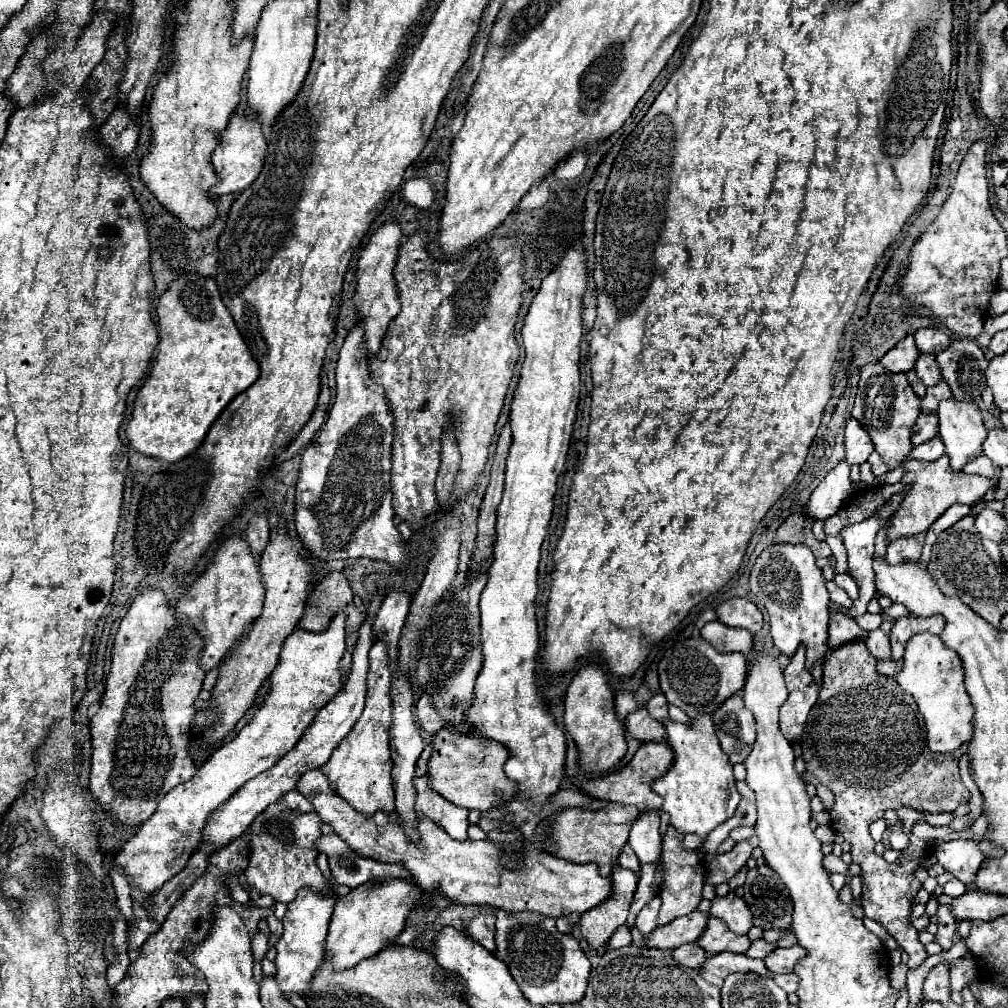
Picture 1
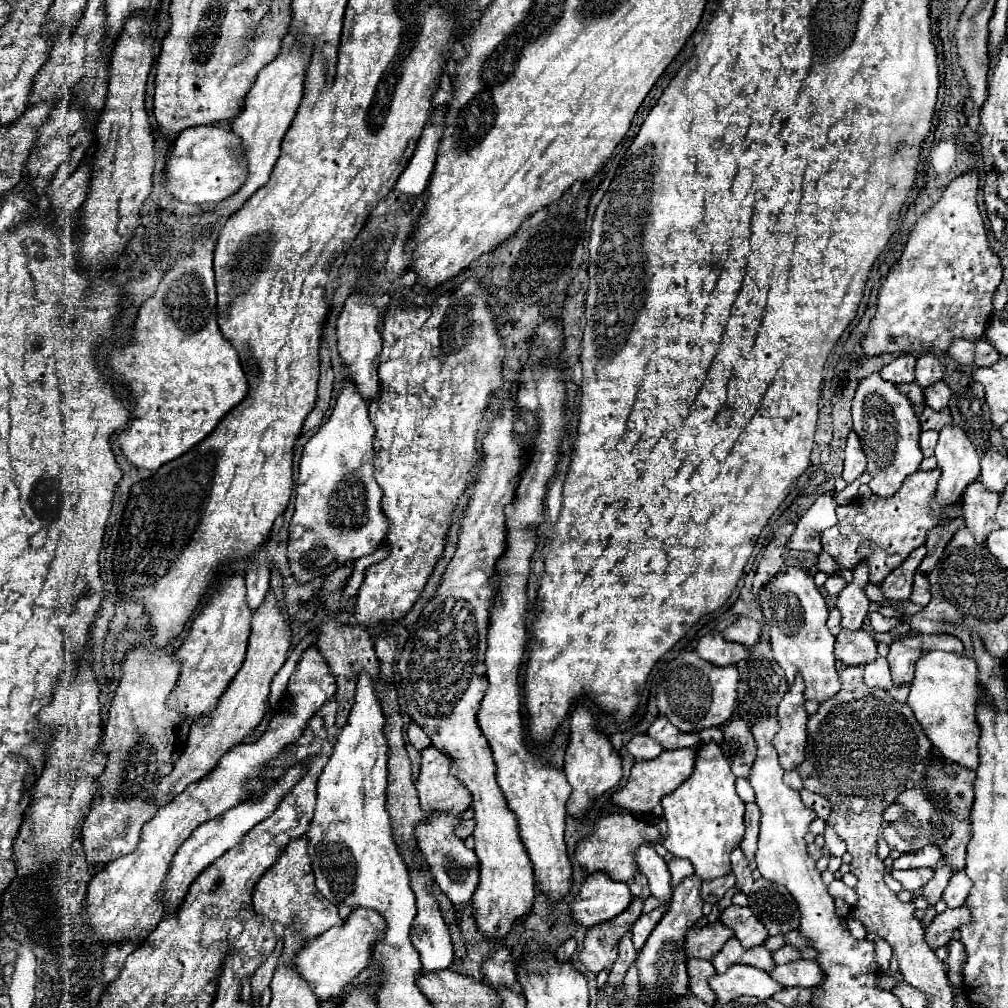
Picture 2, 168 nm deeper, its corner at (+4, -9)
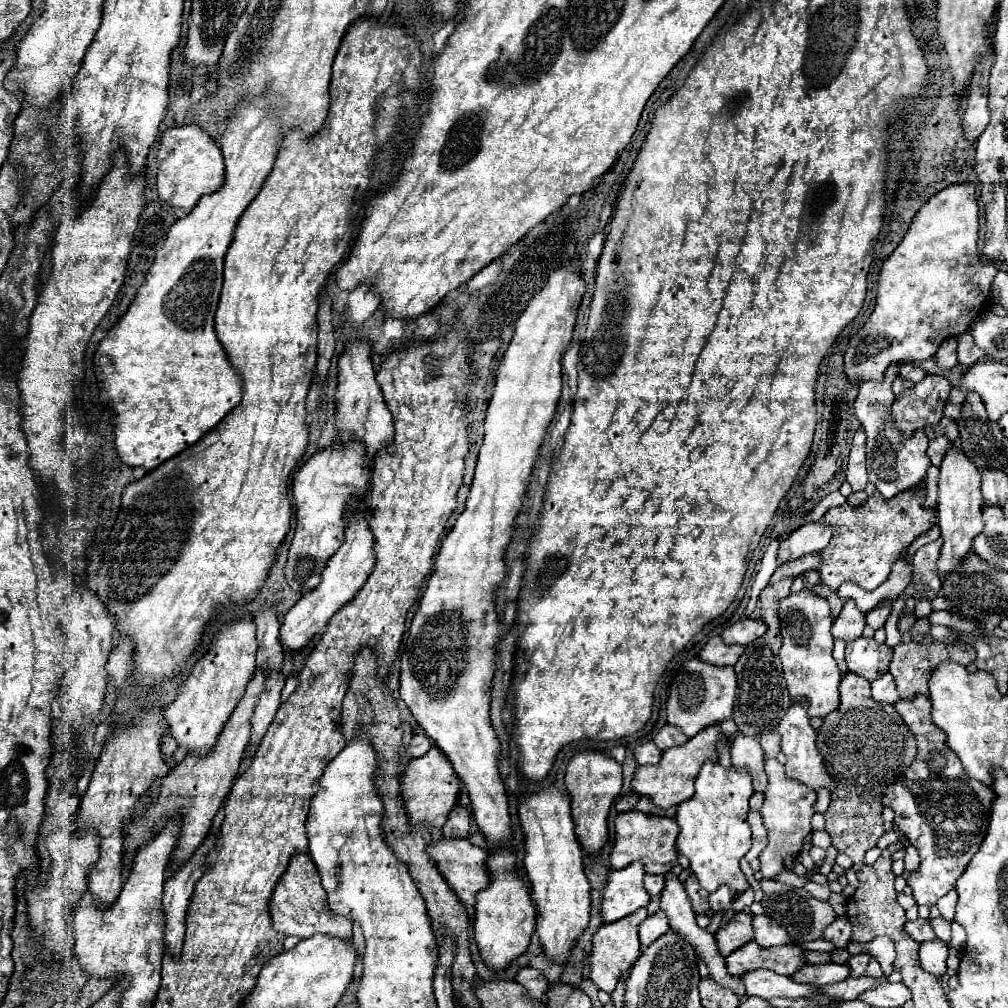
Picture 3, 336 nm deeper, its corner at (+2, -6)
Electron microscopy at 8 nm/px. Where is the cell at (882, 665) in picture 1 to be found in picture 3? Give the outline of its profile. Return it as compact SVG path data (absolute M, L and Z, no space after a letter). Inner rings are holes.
M917 695L913 701L897 703L895 709L917 739L917 755L907 771L883 791L881 803L895 811L895 823L919 851L919 869L909 875L907 885L913 889L917 905L931 907L953 889L953 883L963 875L971 857L981 847L995 793L991 787L965 775L955 751L945 743L945 733L931 721L931 703L927 697Z

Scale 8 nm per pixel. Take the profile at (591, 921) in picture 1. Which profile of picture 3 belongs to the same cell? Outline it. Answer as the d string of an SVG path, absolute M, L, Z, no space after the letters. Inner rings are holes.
M637 909L633 915L627 915L625 919L605 923L595 935L593 935L593 953L589 957L591 963L591 979L593 983L603 989L605 993L613 993L617 987L617 981L627 975L627 971L633 967L633 963L641 955L641 943L639 943L639 925L647 919L647 909Z

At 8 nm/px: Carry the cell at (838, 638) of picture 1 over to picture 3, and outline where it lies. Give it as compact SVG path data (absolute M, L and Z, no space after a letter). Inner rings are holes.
M859 637L859 639L847 641L845 659L847 659L849 671L865 677L867 681L887 673L891 657L893 657L893 649L887 645L879 645L873 637L869 639Z

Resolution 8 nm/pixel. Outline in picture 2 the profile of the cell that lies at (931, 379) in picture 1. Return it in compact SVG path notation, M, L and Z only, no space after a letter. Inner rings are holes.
M939 380L939 382L931 384L931 386L927 386L927 390L923 390L923 394L925 394L925 404L927 406L931 406L933 410L941 410L941 408L947 406L951 390L943 380Z

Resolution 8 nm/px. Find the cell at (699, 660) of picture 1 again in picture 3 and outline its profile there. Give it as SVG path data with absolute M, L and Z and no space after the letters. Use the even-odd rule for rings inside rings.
M689 659L683 663L681 673L671 685L671 697L667 699L667 721L673 727L679 727L687 737L697 735L705 727L729 719L733 711L737 689L737 677L733 667L715 667L699 659Z

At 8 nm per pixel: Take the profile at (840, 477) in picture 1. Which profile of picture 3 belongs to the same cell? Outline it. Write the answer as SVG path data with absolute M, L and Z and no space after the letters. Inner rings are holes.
M805 523L795 529L779 547L777 565L795 561L809 553L819 553L831 539L831 527L823 523Z

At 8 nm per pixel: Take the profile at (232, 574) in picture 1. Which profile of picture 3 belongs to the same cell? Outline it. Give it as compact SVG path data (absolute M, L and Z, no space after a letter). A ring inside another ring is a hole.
M245 617L237 623L223 625L221 631L213 637L209 651L191 669L189 677L179 689L177 699L163 713L173 739L177 745L187 749L187 755L207 755L217 745L219 733L223 731L227 719L241 701L247 683L255 673L255 651L255 623Z

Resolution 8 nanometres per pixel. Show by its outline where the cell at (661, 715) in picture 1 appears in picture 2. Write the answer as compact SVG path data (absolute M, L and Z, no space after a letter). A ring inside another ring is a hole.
M659 716L649 732L647 732L653 740L657 740L665 750L675 750L675 748L685 748L685 746L697 746L699 738L693 734L683 734L681 730L677 730L665 716Z

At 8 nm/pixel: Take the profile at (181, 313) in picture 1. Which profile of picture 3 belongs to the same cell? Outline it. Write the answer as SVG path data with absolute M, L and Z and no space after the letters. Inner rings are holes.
M241 103L239 109L237 109L237 115L229 119L223 135L221 135L221 151L223 151L223 159L225 159L225 181L223 185L211 193L211 195L205 195L199 199L199 203L193 207L193 211L181 219L177 219L169 233L167 233L167 239L165 243L161 245L161 249L155 253L155 259L153 259L153 265L145 277L145 283L139 287L133 303L129 305L127 313L109 329L109 333L105 335L105 339L99 343L97 351L95 351L95 357L93 357L93 363L95 363L95 375L97 375L97 381L99 381L99 387L101 387L101 399L107 399L115 411L115 449L117 449L117 457L121 459L121 463L129 465L129 467L145 467L147 471L153 471L155 467L159 467L161 463L165 463L167 459L179 455L181 451L185 451L187 447L191 447L193 443L197 443L207 431L211 431L241 399L241 377L237 371L233 371L233 365L229 363L217 335L215 335L215 309L217 309L217 303L219 303L219 293L221 293L221 285L223 285L223 259L225 259L225 253L233 241L233 233L235 233L235 227L237 227L237 221L239 217L243 215L243 211L247 209L247 205L255 199L255 195L259 193L263 181L267 179L271 167L273 167L273 161L275 161L275 155L277 155L277 149L279 149L279 139L281 139L281 133L279 133L279 123L275 119L275 115L271 115L269 111L265 109L259 109L259 107L253 107L253 105L247 105L247 103Z

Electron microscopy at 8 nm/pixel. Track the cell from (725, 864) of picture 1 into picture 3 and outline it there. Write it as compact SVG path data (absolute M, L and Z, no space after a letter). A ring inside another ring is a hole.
M721 885L715 893L709 895L709 905L711 905L711 909L713 909L715 913L727 911L729 905L731 905L731 901L733 901L733 893L731 893L729 887L725 887L725 885Z

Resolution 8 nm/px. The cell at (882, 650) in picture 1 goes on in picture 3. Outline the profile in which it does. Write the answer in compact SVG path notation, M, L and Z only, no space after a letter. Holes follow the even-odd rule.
M885 673L881 675L879 679L875 679L871 683L871 689L873 689L873 699L877 703L883 703L883 705L895 705L897 701L901 701L897 689L895 689L895 681L891 677L891 673Z

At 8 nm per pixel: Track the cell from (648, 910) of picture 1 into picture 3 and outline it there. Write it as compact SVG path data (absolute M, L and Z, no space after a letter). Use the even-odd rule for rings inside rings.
M657 911L655 915L647 917L641 925L639 925L639 939L641 939L641 947L647 949L653 941L657 941L661 935L665 935L669 931L669 923L667 923L667 915L663 911Z

